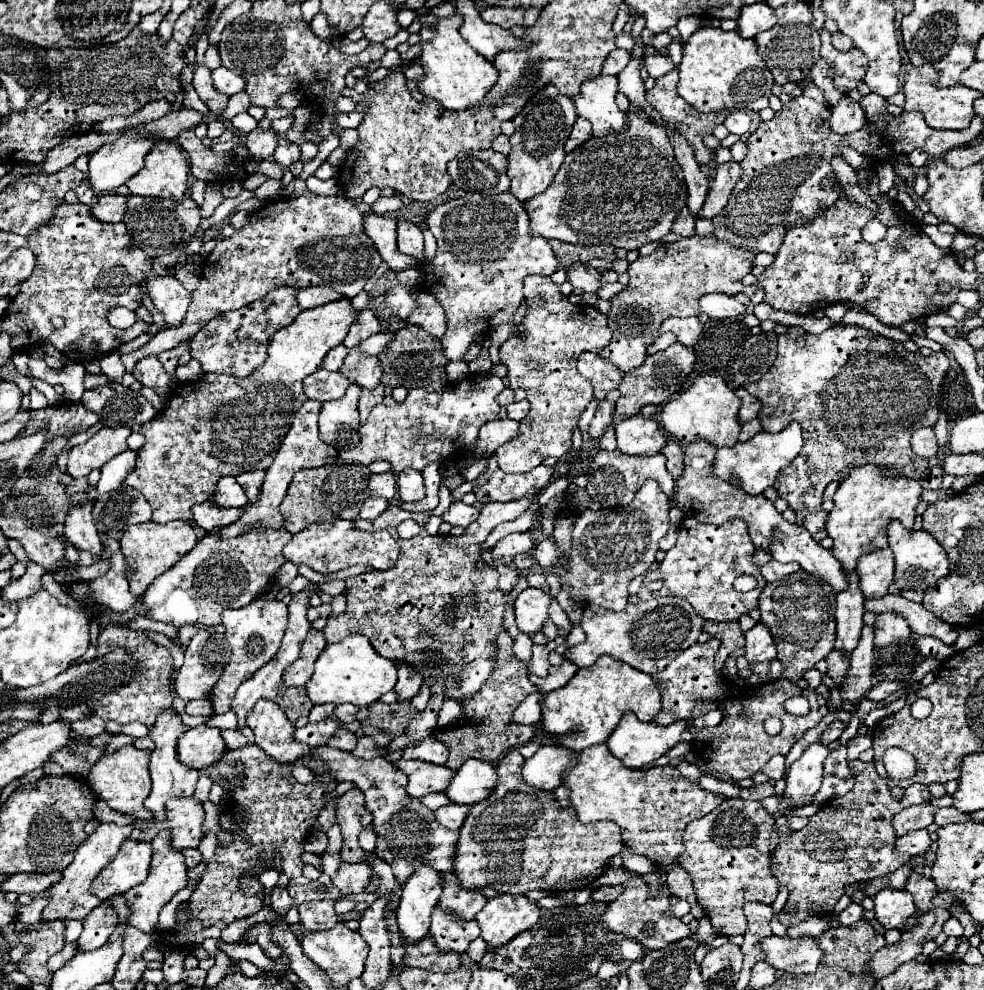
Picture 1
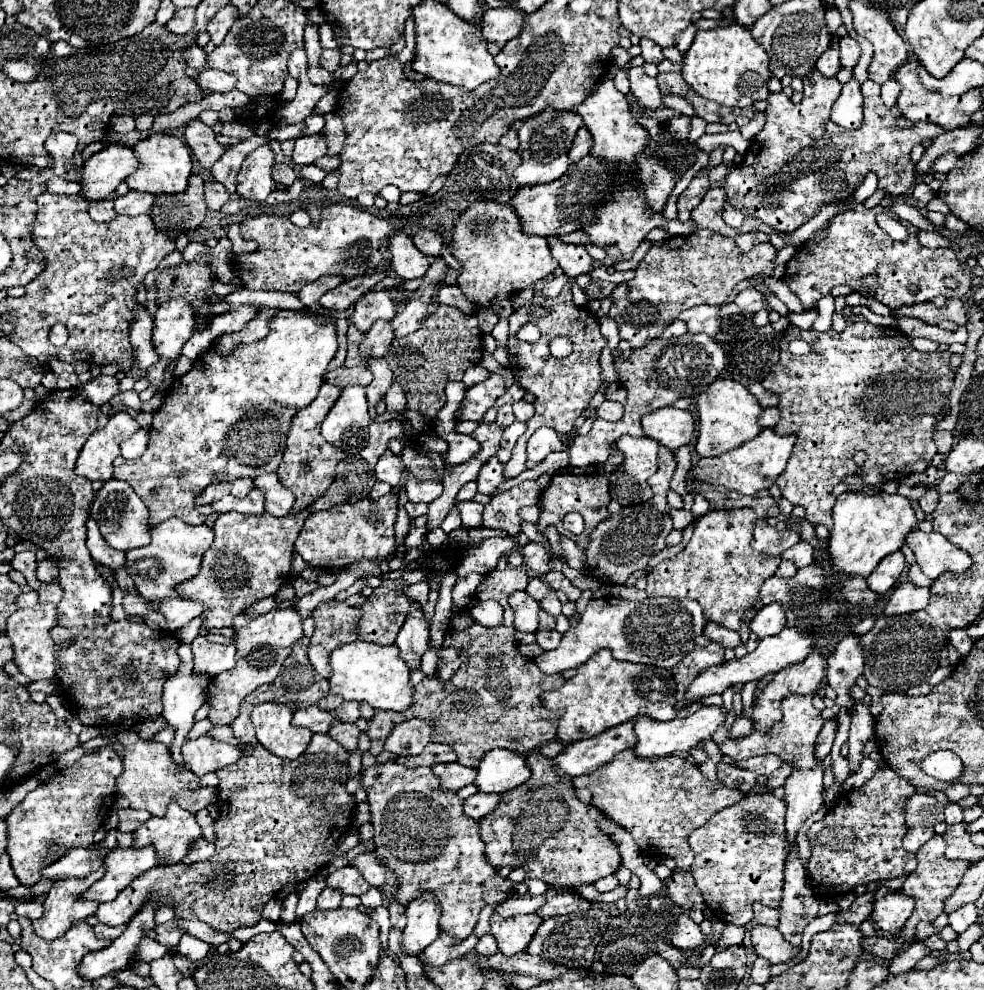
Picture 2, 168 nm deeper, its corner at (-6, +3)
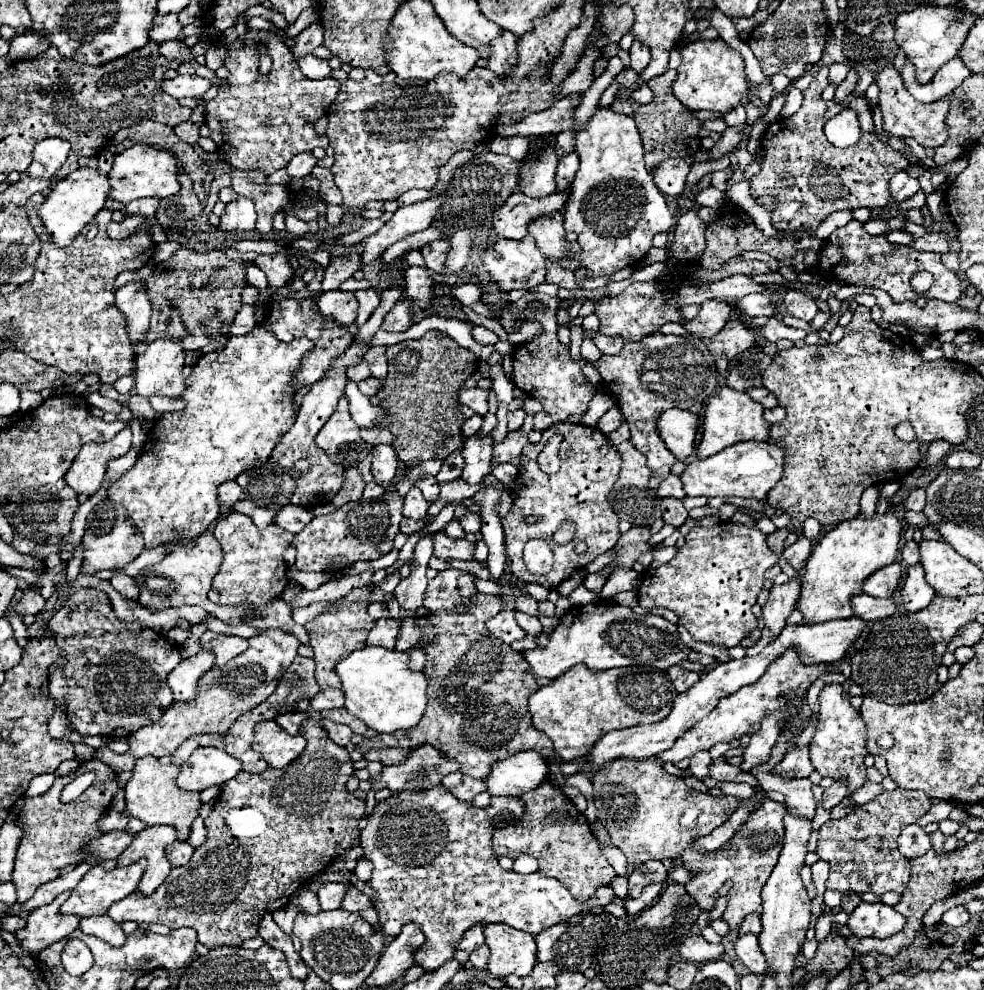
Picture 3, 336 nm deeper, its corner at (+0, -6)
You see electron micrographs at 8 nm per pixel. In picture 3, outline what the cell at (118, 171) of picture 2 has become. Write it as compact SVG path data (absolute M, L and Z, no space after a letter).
M76 169L66 179L58 181L52 189L52 193L46 197L46 201L40 205L38 213L40 219L50 235L50 239L58 247L68 247L76 235L94 219L94 215L104 207L104 201L108 199L108 177L100 175L96 169Z

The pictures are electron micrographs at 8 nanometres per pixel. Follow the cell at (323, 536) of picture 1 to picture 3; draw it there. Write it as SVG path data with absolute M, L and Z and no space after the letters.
M388 489L380 499L360 499L346 503L334 513L314 517L304 531L294 535L292 545L296 547L296 567L300 571L326 571L338 573L356 561L374 561L394 549L394 537L402 521L404 497Z

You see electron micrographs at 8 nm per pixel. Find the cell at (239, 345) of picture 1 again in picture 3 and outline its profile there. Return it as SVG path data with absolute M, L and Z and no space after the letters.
M352 251L352 255L342 255L340 259L330 259L330 265L326 267L326 275L322 281L322 291L338 289L338 285L346 279L350 279L360 269L360 255Z

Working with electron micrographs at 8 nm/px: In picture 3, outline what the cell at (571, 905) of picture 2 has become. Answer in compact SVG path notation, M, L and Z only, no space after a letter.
M438 785L430 791L402 791L392 795L386 803L378 803L370 815L368 833L364 837L362 831L360 845L364 849L364 857L374 863L374 871L368 881L368 885L376 891L374 907L382 921L384 933L390 937L396 937L406 923L416 923L422 929L426 941L420 949L416 949L414 955L414 963L422 969L434 971L452 959L460 937L476 923L506 923L514 929L538 935L540 931L562 923L584 909L608 905L616 897L616 893L604 885L588 901L576 901L556 879L544 877L540 873L518 875L514 871L506 871L500 867L492 851L492 835L494 827L486 811L472 805L470 801L458 801L444 785Z

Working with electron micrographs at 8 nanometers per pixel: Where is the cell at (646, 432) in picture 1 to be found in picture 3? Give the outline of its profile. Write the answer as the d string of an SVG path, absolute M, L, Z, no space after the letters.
M668 409L658 421L660 437L676 459L684 461L694 453L694 439L698 431L698 415L684 409Z

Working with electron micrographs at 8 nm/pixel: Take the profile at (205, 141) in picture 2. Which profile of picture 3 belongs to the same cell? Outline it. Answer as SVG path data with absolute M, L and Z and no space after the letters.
M188 121L188 123L180 123L180 127L176 127L174 133L176 133L182 141L186 141L186 143L190 143L190 145L198 143L198 139L200 139L198 127L196 127L192 121Z

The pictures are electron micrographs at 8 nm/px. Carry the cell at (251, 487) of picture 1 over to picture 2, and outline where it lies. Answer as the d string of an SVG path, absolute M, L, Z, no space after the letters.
M274 472L254 478L254 486L264 492L266 498L266 512L272 516L286 516L294 504L294 496L286 490Z

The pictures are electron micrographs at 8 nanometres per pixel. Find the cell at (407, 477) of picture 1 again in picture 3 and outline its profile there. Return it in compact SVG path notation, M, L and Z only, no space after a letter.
M412 487L404 499L404 517L408 519L424 519L430 503L422 497L418 487Z

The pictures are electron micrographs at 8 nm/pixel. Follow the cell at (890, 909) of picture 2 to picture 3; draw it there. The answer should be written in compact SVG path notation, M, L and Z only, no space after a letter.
M860 903L848 917L848 929L856 937L890 937L898 933L906 919L886 903Z

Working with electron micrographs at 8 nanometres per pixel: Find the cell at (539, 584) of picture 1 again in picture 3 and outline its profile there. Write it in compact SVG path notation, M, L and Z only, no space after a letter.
M518 595L516 597L516 609L518 611L524 611L524 613L528 613L528 615L538 615L538 605L536 605L536 601L530 597L530 595Z

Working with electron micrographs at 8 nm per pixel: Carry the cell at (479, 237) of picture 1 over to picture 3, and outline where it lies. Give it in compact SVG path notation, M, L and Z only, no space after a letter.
M526 235L522 241L498 239L494 243L494 251L498 257L486 257L484 251L482 259L494 283L504 291L530 289L544 283L546 263L532 235Z

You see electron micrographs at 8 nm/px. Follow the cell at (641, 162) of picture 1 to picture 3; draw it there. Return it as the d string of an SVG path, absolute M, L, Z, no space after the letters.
M512 193L504 207L496 209L492 215L492 227L498 237L506 239L522 239L526 235L526 227L534 217L550 215L554 211L562 211L566 207L568 193L552 193L540 199L532 199L524 193Z

